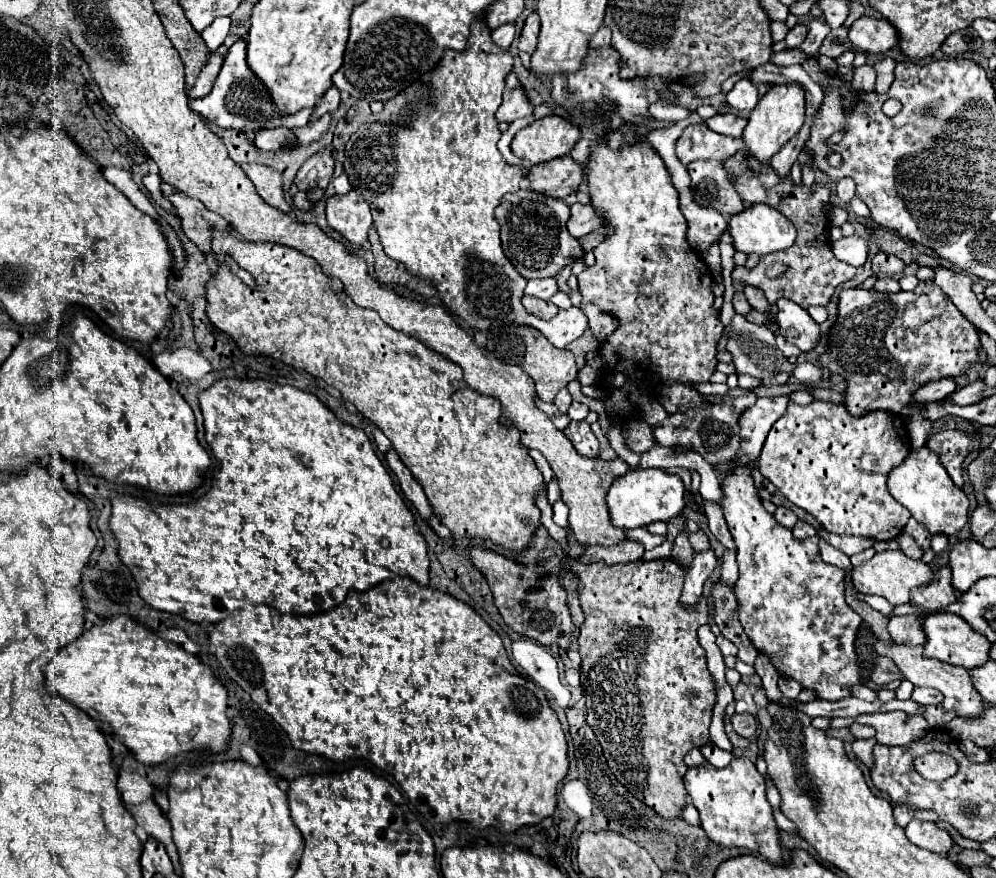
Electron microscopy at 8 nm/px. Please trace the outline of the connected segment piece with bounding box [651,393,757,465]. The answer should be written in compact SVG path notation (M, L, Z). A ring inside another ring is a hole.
M747 393L741 395L737 399L725 399L725 401L717 401L711 403L705 411L697 411L697 409L687 409L681 413L673 413L671 417L667 417L665 421L661 421L655 429L653 429L653 441L657 445L665 445L665 447L677 447L677 445L687 445L691 449L695 449L707 463L711 465L719 465L719 463L729 463L735 459L735 453L739 449L739 415L743 413L743 409L751 407L755 403L757 395L755 393Z

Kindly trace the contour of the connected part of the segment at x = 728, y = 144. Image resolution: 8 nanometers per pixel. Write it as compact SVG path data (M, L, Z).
M705 123L689 125L677 141L677 157L683 165L689 165L691 161L699 159L725 161L727 157L735 155L739 149L745 149L741 137L737 139L715 133Z

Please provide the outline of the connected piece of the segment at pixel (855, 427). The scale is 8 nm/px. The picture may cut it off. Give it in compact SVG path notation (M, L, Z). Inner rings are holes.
M789 401L785 415L771 427L759 455L759 471L769 479L791 503L813 515L825 531L837 535L859 535L875 541L895 539L911 513L897 503L887 491L887 475L911 451L907 427L897 413L871 411L863 417L851 417L843 405L831 401L813 401L809 405L795 405Z

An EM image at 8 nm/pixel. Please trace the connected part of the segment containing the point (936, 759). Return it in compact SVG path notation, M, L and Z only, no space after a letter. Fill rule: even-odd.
M927 753L915 759L915 771L931 781L943 781L957 773L957 763L947 753Z

